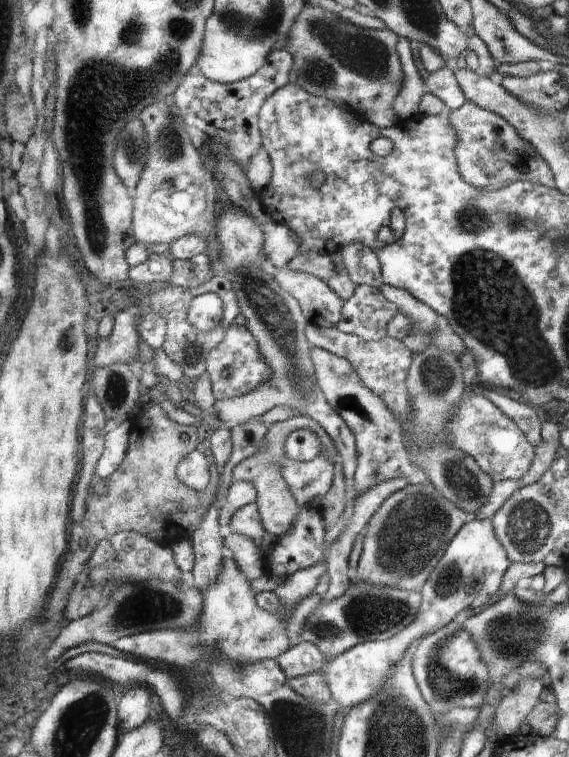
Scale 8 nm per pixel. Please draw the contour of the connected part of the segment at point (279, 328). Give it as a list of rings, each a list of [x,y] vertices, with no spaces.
[[[256,265],[240,267],[231,274],[231,283],[237,296],[240,312],[246,319],[246,326],[258,342],[258,350],[264,362],[270,366],[272,376],[268,382],[260,384],[250,393],[240,397],[220,397],[217,409],[220,420],[230,425],[238,425],[260,419],[276,406],[305,408],[319,400],[321,393],[315,376],[315,364],[311,358],[312,346],[306,338],[310,323],[299,302],[279,285],[268,273],[263,275]]]

